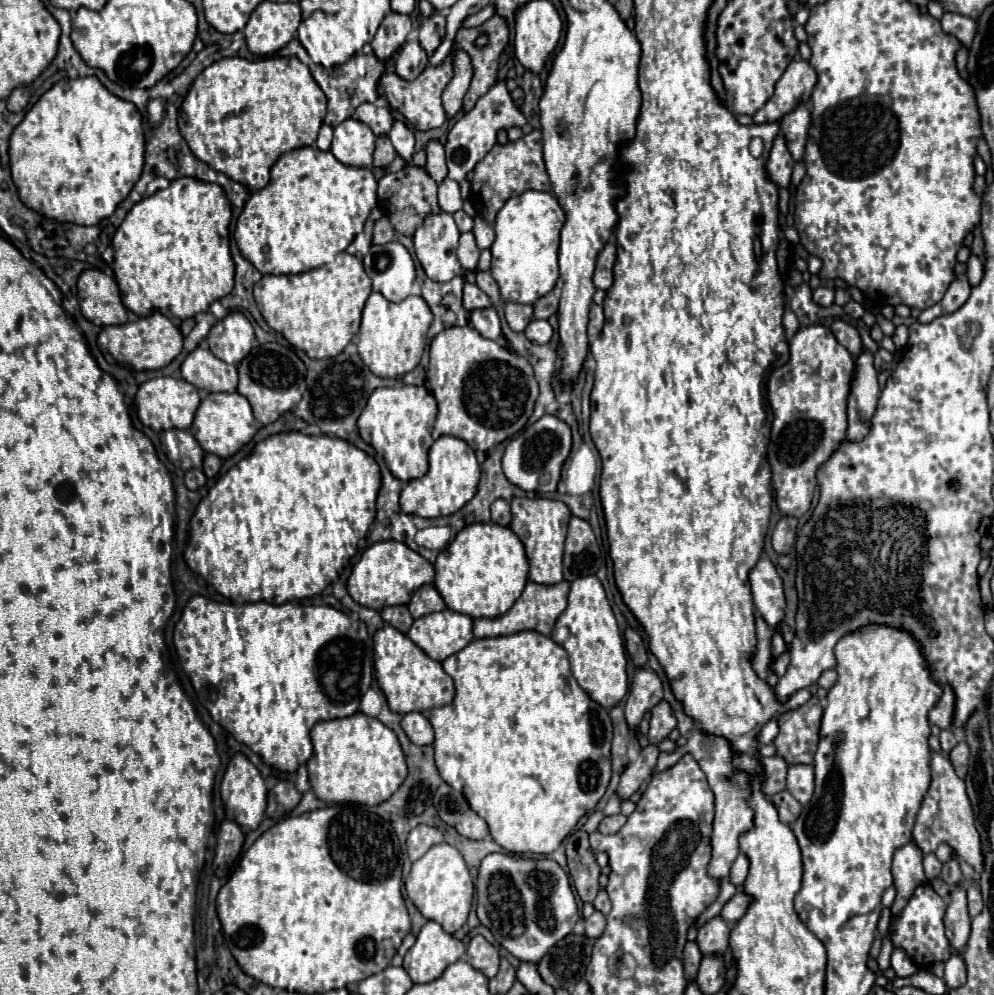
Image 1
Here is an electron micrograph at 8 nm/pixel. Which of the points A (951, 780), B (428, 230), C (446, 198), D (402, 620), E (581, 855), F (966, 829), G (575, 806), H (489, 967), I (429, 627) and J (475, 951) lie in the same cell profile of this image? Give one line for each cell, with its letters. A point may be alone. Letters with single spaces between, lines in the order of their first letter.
A F
B
C
D
E
G
H J
I

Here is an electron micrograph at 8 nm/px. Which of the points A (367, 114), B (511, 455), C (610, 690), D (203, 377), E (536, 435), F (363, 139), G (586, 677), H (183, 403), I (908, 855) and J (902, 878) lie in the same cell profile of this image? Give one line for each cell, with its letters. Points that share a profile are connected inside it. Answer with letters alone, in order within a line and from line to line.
A
B E
C G
D
F
H
I J

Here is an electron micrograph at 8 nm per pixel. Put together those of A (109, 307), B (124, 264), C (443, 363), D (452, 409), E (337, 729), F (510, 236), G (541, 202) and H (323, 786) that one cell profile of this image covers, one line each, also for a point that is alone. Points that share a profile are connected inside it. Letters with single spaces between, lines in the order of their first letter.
A
B
C D
E H
F G

